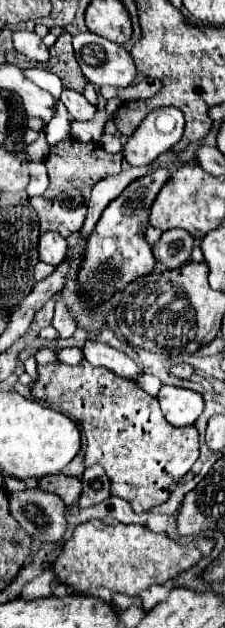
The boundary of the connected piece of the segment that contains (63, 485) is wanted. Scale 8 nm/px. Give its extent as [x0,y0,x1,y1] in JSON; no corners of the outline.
[38,474,82,506]

